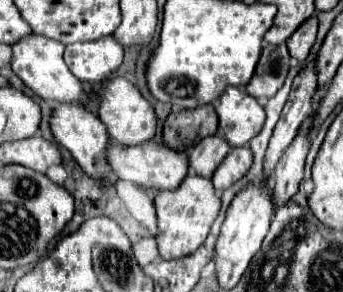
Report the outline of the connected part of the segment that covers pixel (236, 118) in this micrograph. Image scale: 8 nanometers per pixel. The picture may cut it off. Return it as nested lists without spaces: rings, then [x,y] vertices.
[[[227,88],[215,106],[219,130],[233,148],[245,146],[265,124],[263,106],[245,88]]]

